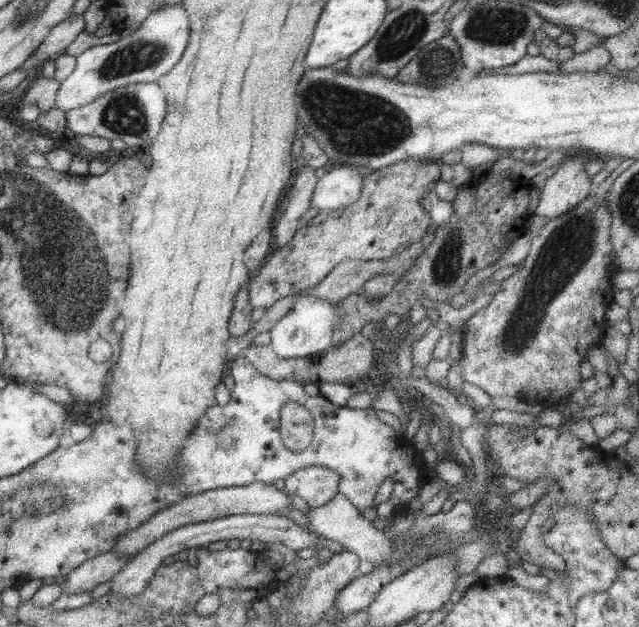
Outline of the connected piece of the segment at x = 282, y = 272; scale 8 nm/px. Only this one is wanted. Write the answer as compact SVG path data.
M408 158L393 165L373 169L363 177L359 197L352 204L329 211L326 218L318 224L300 224L295 235L284 246L272 249L262 268L246 284L249 305L252 308L268 308L279 298L310 288L318 284L342 259L389 259L394 256L393 251L420 240L431 223L431 218L419 205L419 198L432 191L438 182L439 165L439 162L432 159L419 161Z

